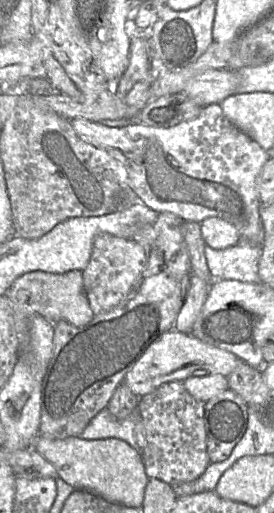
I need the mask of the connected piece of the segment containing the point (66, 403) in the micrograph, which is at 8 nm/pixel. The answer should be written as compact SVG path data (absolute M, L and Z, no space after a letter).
M172 213L159 214L154 224L156 240L148 252L147 268L120 304L105 313L94 315L83 327L76 327L66 320L54 323L54 353L43 380L40 435L55 439L79 437L89 422L107 408L117 387L149 345L173 328L192 274L191 260L182 234L183 222L181 217Z

